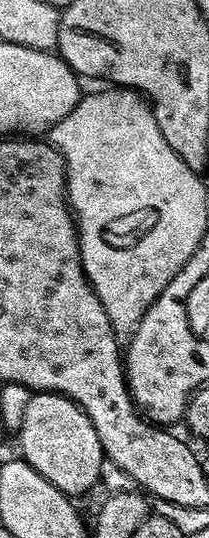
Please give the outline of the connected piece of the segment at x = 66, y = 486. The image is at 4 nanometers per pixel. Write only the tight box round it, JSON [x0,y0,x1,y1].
[18,391,104,497]

